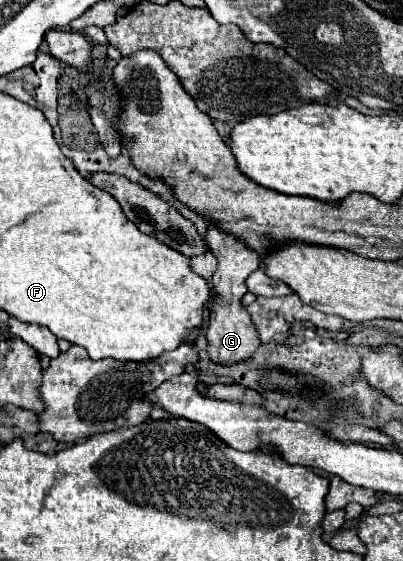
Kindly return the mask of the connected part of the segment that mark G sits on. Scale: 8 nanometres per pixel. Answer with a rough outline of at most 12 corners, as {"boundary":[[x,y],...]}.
{"boundary":[[207,226],[217,258],[207,354],[221,366],[249,360],[261,344],[241,306],[261,266],[245,242]]}

